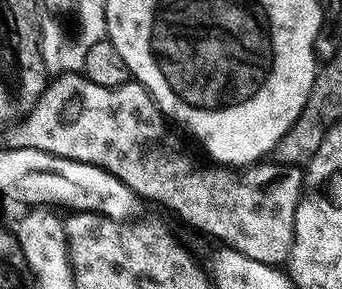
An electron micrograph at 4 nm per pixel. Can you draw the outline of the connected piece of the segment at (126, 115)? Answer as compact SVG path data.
M78 71L55 76L42 92L34 110L17 124L17 129L17 148L48 151L80 163L99 165L104 171L116 175L120 183L132 187L143 202L155 201L172 209L182 220L214 237L215 242L221 243L228 237L230 242L225 248L241 253L248 249L249 258L256 259L256 263L282 267L290 260L290 255L282 258L278 249L246 247L248 243L242 239L242 229L250 225L248 209L252 191L240 185L230 185L224 167L214 167L214 175L212 167L207 167L204 175L186 173L180 159L172 159L170 153L162 151L175 130L168 127L147 89L133 79L116 87L100 87L100 83L92 83Z

